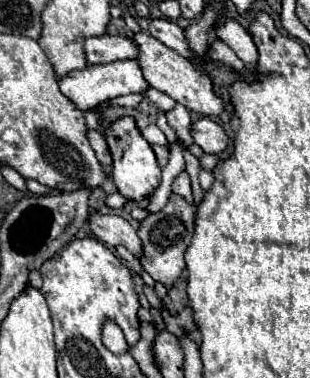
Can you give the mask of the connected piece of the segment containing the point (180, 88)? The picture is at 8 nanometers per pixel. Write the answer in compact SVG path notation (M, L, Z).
M134 33L132 41L138 47L136 61L138 61L138 65L142 69L142 75L144 75L144 79L150 87L170 95L176 103L184 105L186 109L190 109L198 115L218 115L218 113L222 113L224 103L222 103L220 97L216 97L212 93L212 81L210 81L210 77L204 75L202 69L194 67L186 57L180 57L178 53L168 49L164 43L160 43L152 35Z

